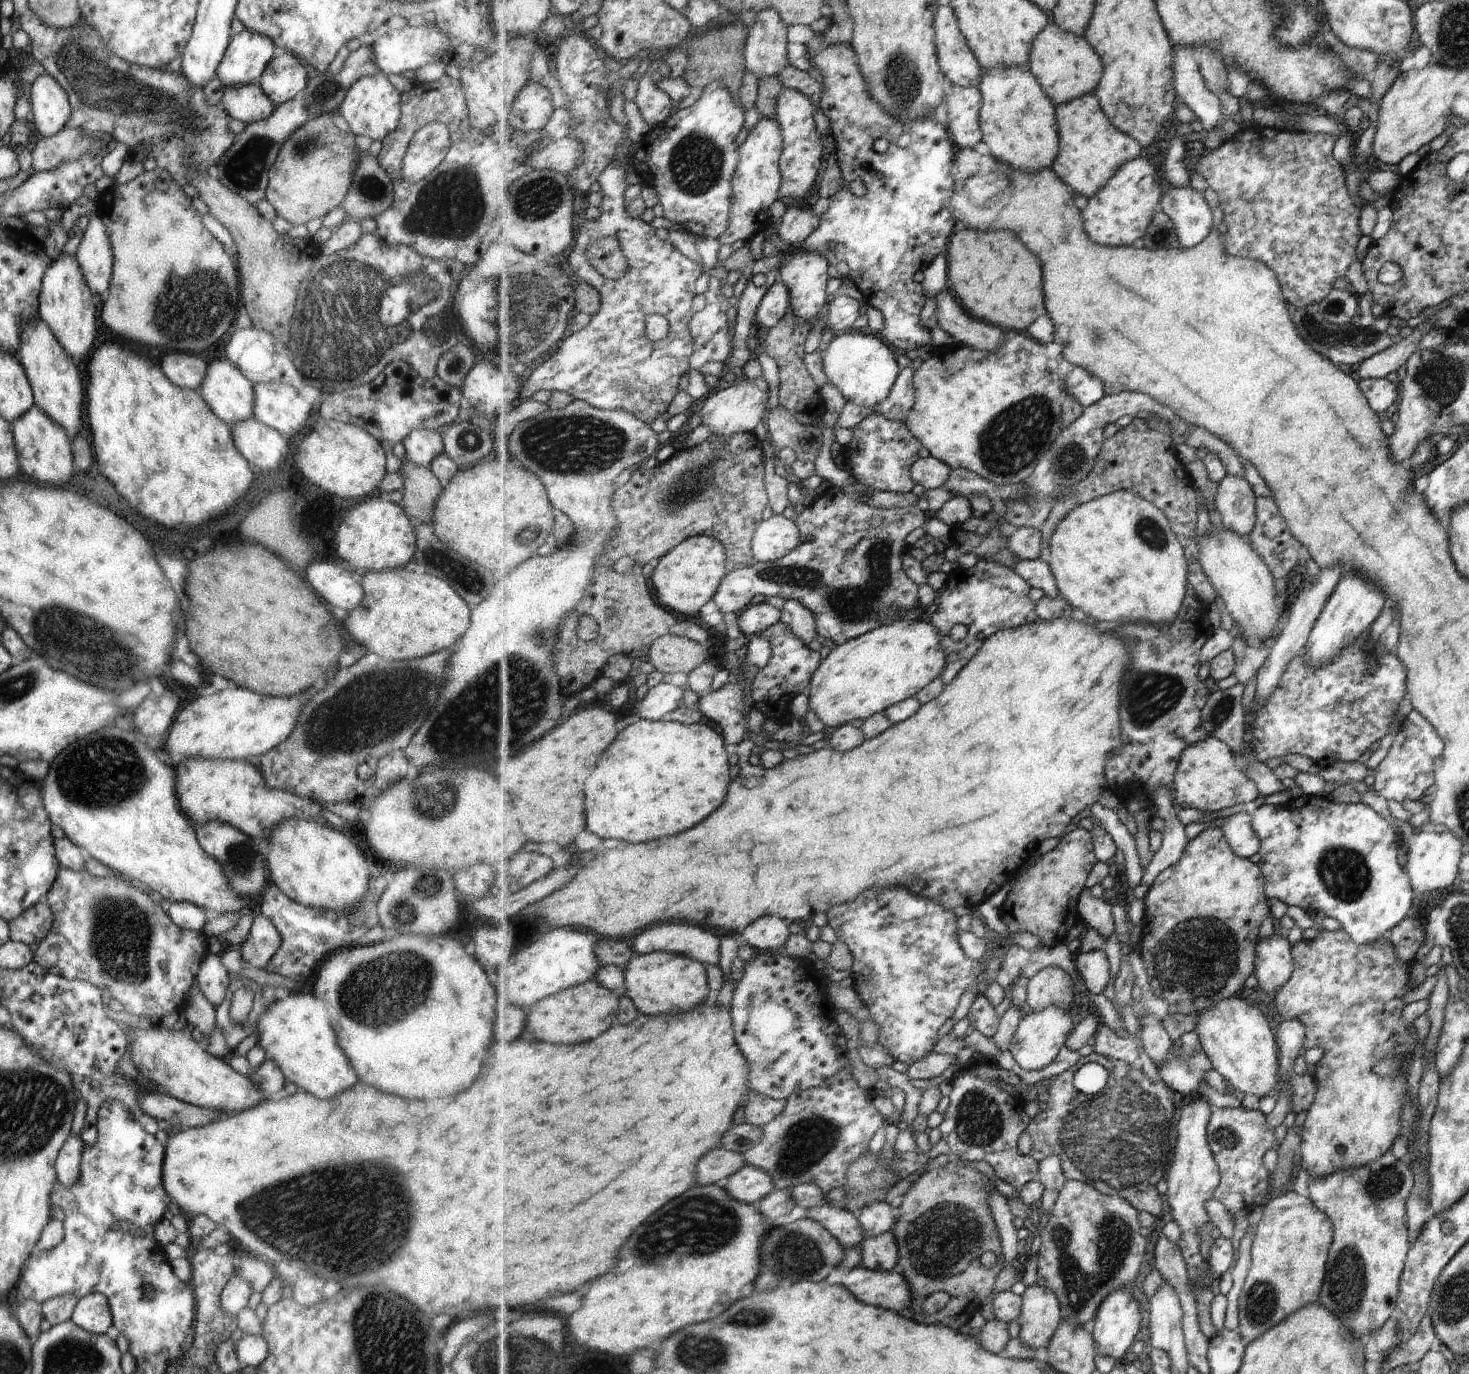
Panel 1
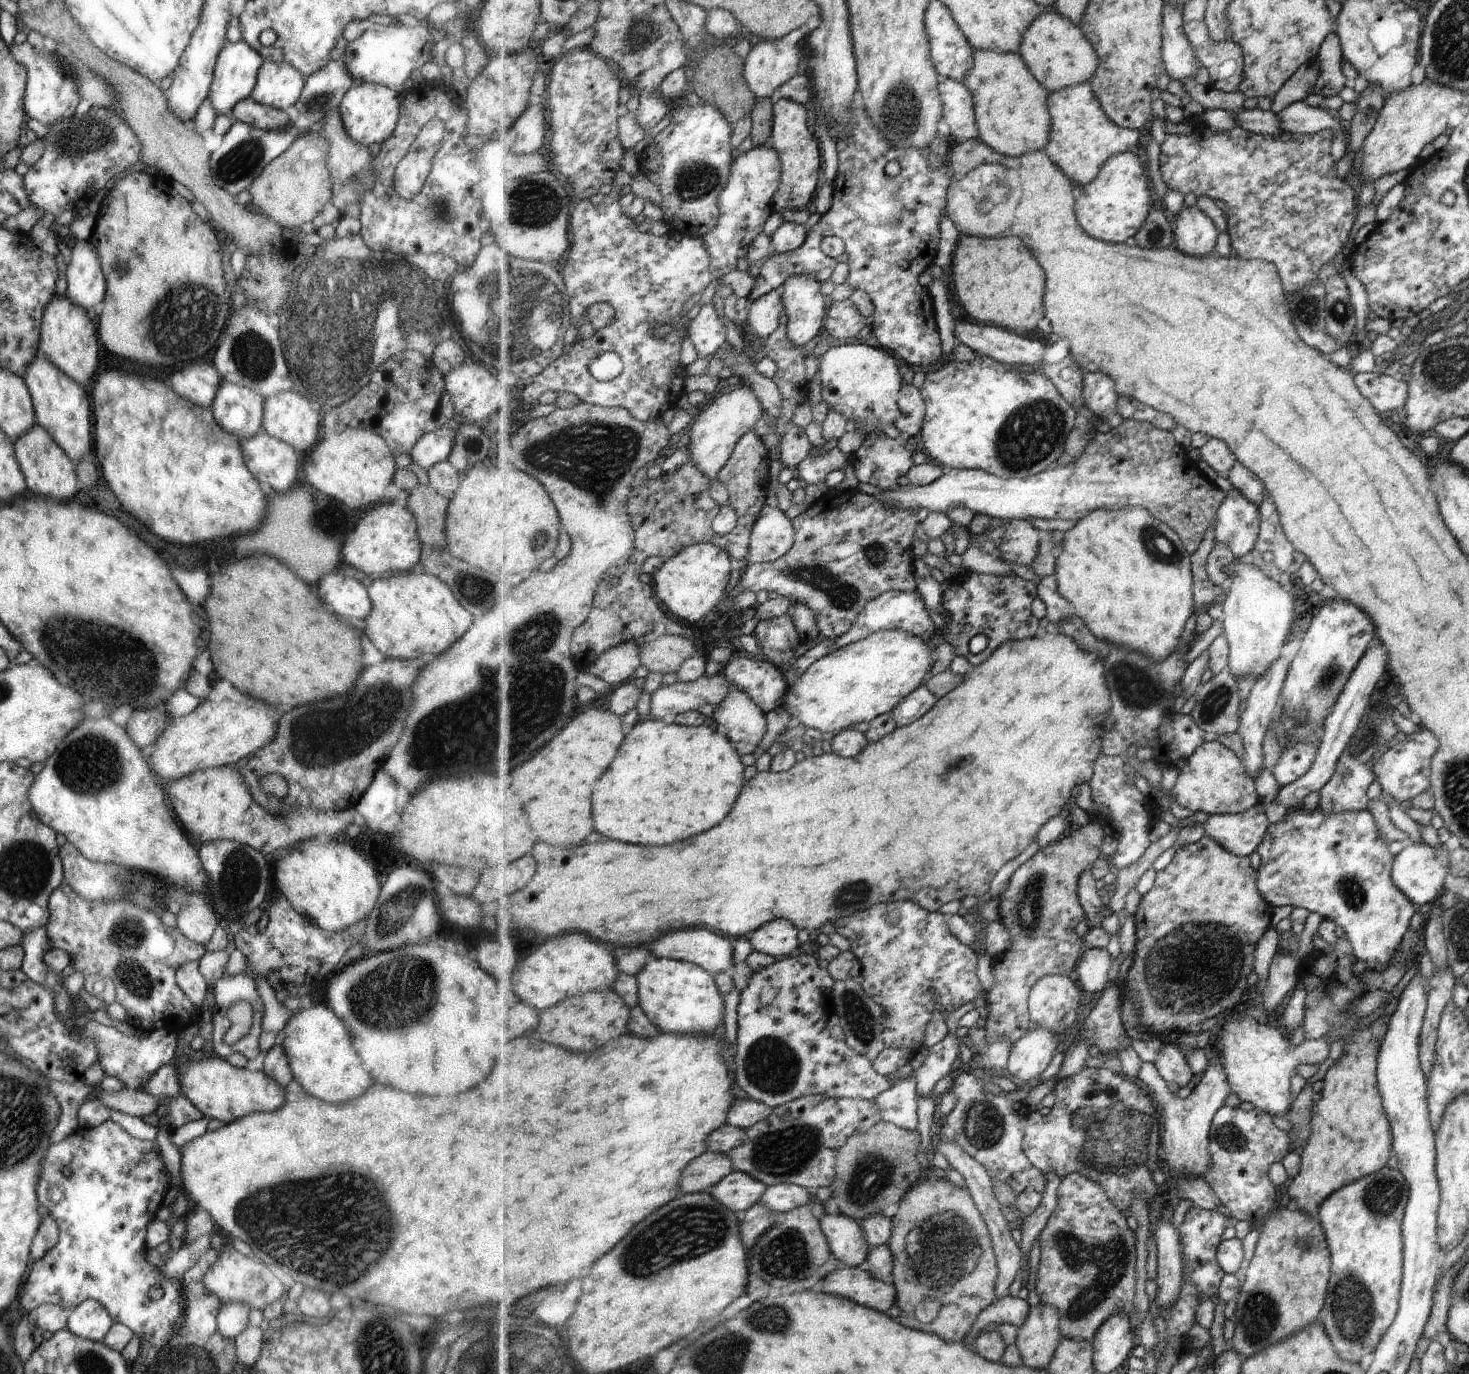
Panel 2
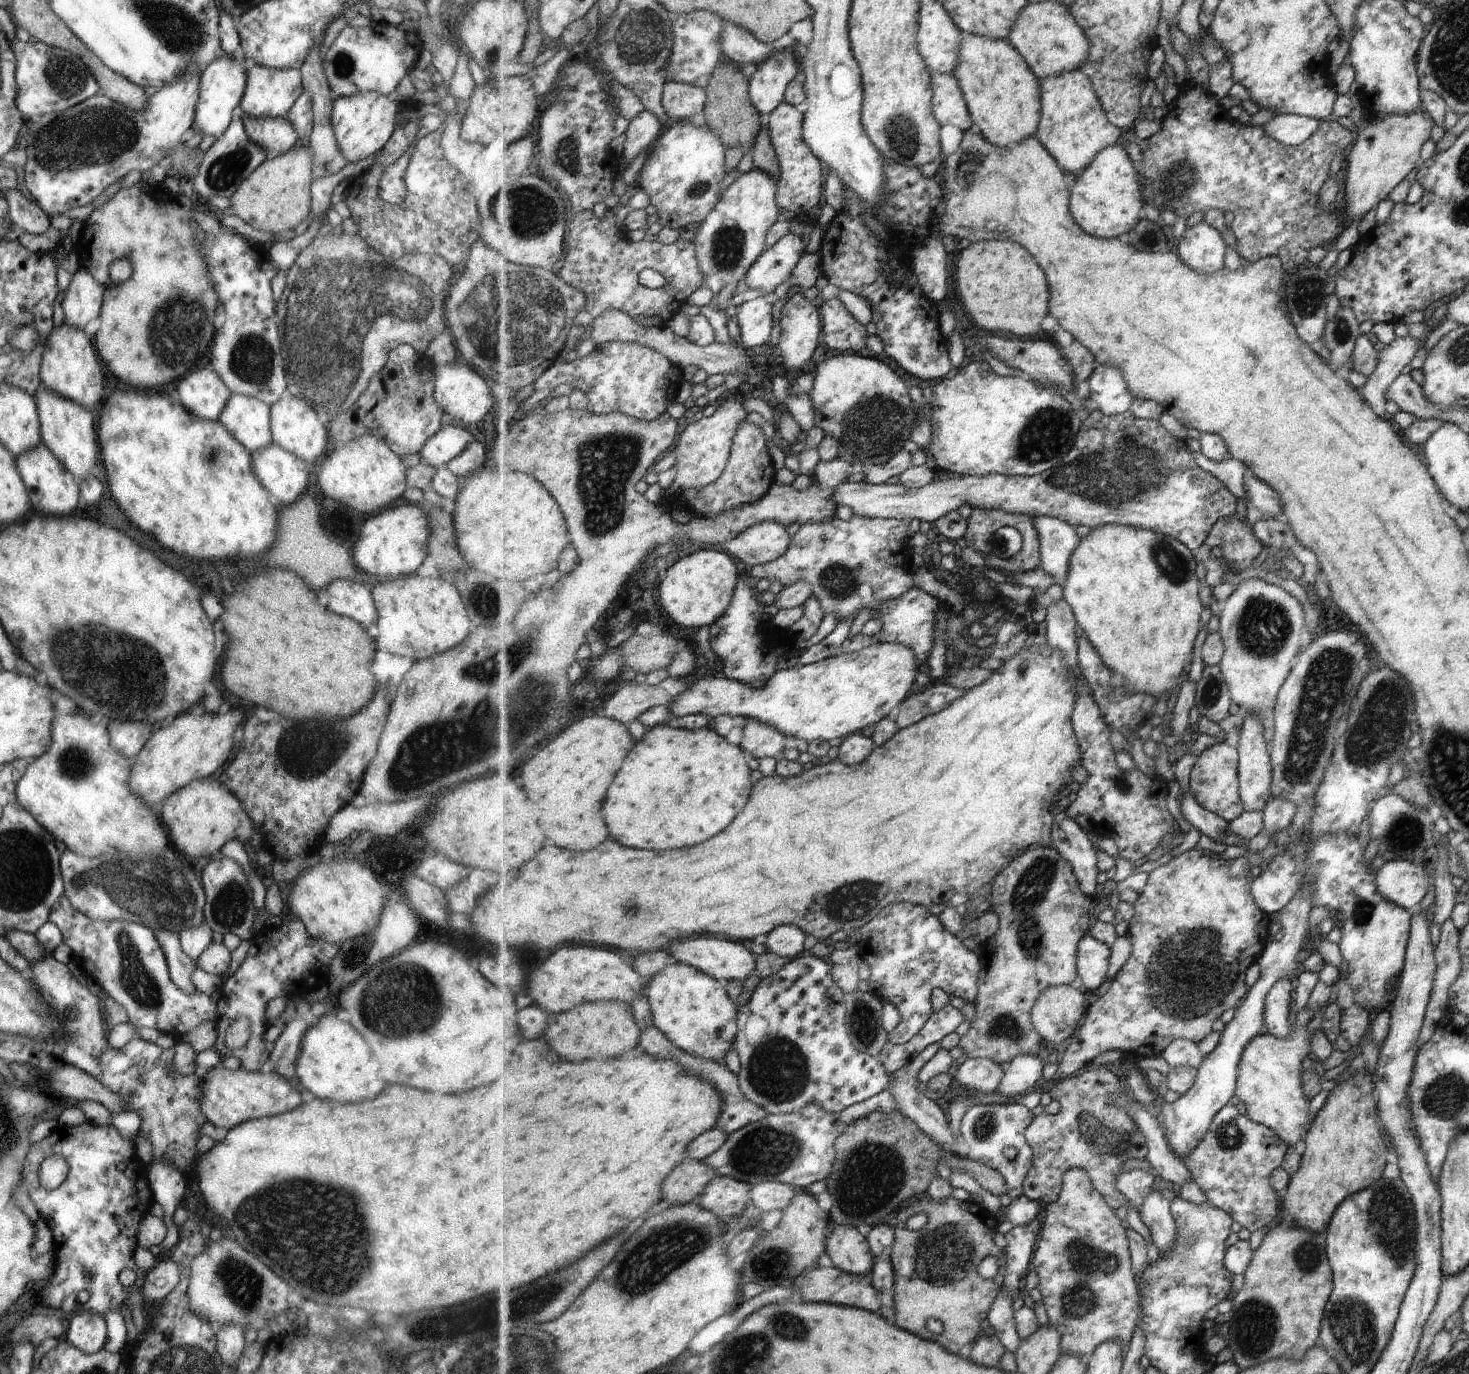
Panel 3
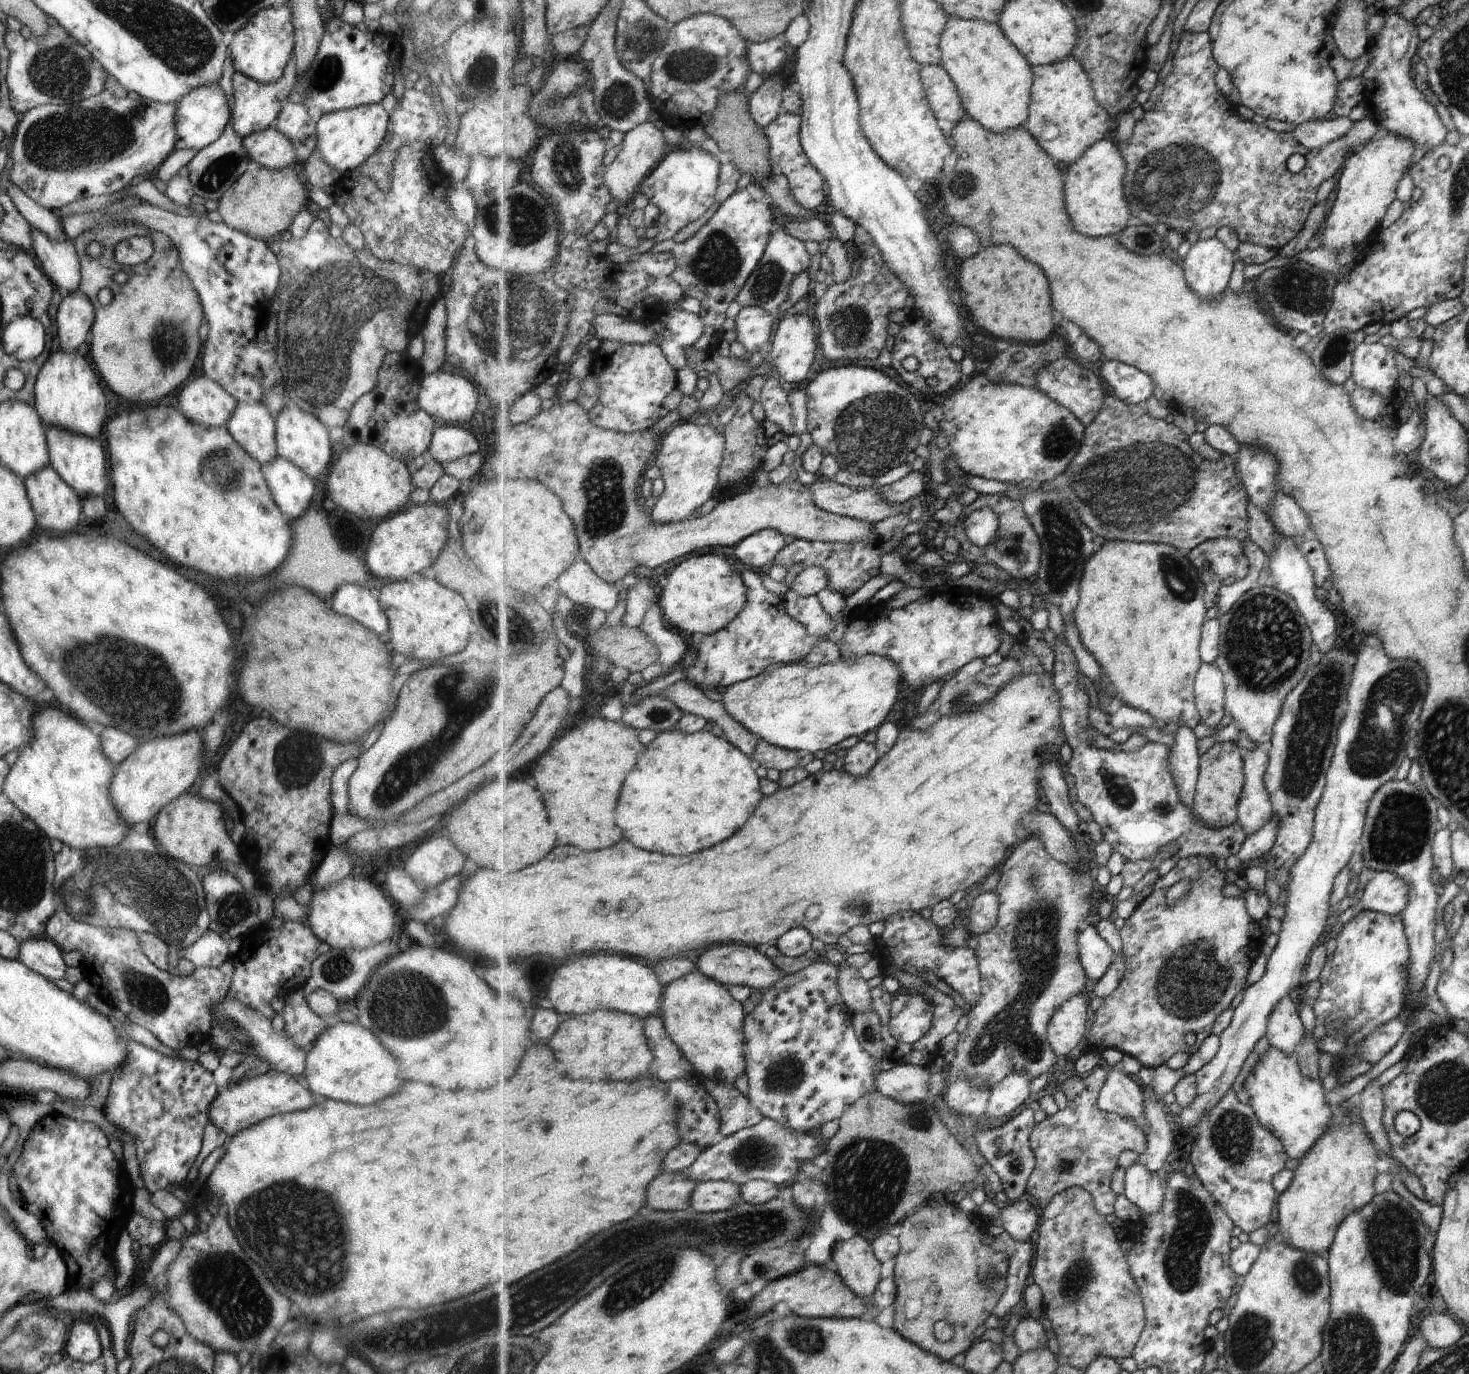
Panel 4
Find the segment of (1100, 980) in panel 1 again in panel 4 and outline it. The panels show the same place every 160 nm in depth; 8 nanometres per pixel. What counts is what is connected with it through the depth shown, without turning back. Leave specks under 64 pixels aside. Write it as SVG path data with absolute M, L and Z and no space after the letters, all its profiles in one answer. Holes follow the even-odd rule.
M1094 925L1081 932L1078 946L1082 965L1090 974L1090 979L1100 982L1112 968L1118 952L1102 938Z

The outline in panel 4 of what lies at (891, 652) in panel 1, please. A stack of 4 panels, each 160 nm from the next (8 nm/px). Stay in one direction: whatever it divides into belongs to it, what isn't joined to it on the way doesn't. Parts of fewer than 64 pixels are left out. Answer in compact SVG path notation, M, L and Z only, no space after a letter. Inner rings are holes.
M868 654L856 660L843 658L836 664L820 666L787 664L771 673L764 672L757 678L740 682L723 691L722 695L728 712L750 732L760 736L761 740L787 750L807 750L812 756L852 736L862 738L872 730L880 729L892 714L894 706L898 704L900 684L902 684L902 670L892 658Z

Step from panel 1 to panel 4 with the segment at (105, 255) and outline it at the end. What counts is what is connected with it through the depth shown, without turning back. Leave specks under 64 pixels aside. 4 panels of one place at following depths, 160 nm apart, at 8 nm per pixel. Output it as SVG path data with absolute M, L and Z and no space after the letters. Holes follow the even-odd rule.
M72 292L64 296L56 313L56 328L59 348L62 352L85 349L88 334L94 324L95 303L84 294Z

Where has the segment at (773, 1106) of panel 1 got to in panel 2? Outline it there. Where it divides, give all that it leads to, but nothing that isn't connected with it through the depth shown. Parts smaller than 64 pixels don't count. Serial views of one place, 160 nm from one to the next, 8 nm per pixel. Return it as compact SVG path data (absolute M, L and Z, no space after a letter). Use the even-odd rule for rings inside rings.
M752 1097L738 1099L733 1104L728 1124L748 1130L771 1117L775 1110L776 1108L772 1108L769 1104L760 1102Z

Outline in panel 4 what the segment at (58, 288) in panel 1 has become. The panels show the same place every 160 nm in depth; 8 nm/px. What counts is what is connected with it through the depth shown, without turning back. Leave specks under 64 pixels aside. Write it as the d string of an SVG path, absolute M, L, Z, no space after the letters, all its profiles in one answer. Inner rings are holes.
M86 349L74 352L54 352L39 371L33 403L44 426L58 426L82 436L100 439L106 420L106 398L100 388L100 380L90 366Z

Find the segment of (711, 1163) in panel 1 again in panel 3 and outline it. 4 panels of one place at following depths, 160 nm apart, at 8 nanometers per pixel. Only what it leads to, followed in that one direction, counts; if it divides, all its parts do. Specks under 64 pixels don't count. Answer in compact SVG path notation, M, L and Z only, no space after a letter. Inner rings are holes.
M688 1160L666 1179L665 1200L672 1205L694 1203L717 1176L717 1170L706 1161Z

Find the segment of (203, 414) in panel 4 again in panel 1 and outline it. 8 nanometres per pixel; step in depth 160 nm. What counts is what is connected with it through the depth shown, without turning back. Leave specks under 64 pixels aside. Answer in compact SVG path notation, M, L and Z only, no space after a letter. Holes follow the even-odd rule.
M170 352L162 358L162 370L166 377L178 388L197 390L208 372L209 364L197 354Z

